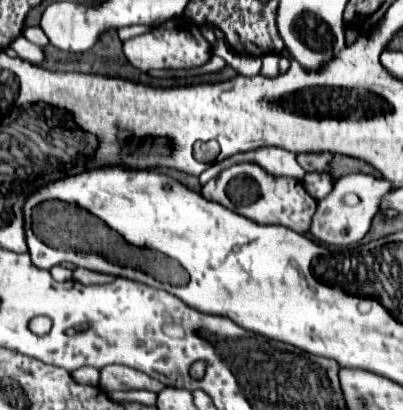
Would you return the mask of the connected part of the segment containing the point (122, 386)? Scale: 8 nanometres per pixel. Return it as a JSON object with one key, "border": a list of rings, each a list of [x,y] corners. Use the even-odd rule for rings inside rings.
{"border":[[[108,365],[102,371],[102,379],[100,379],[100,387],[110,393],[110,391],[130,391],[130,389],[146,389],[146,391],[154,391],[160,393],[166,385],[148,377],[142,371],[134,371],[130,367],[124,365]]]}

